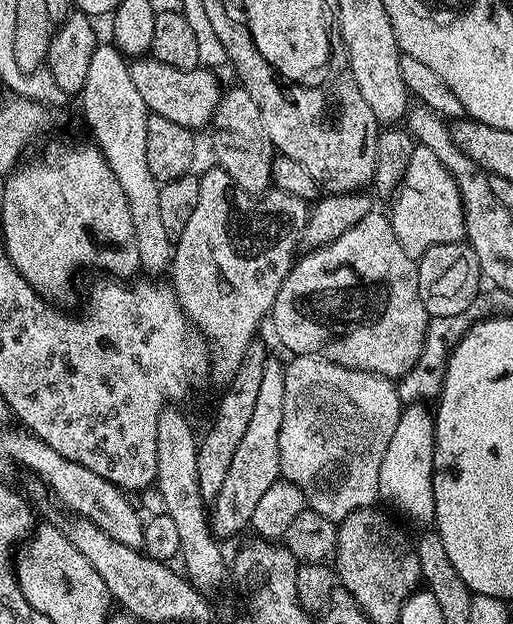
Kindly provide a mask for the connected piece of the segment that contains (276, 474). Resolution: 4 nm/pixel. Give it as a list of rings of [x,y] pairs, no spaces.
[[[266,359],[263,366],[263,382],[259,382],[259,398],[251,422],[244,431],[243,440],[235,450],[227,478],[223,481],[217,499],[211,504],[211,527],[218,538],[237,536],[253,523],[255,505],[259,498],[271,490],[271,486],[281,476],[279,466],[279,430],[283,426],[283,398],[285,397],[285,369],[282,361]]]

